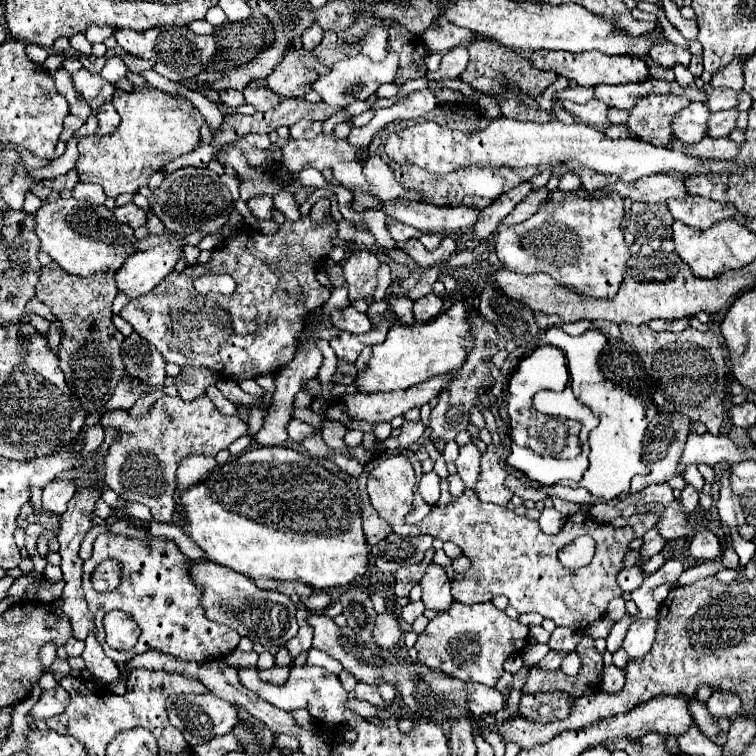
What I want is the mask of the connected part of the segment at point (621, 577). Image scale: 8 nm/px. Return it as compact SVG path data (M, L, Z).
M631 566L631 568L623 568L617 574L617 584L621 586L623 592L633 592L643 584L645 578L647 578L647 574L643 574L641 566Z

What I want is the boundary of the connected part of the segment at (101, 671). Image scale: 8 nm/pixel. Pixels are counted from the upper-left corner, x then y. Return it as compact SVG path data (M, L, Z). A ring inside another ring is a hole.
M91 632L85 640L85 650L81 654L81 658L85 660L87 670L95 676L101 678L105 682L115 682L119 678L119 668L117 664L103 652L101 644L95 638L95 632Z

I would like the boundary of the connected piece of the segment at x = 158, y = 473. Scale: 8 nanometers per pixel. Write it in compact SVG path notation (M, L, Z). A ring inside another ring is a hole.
M165 394L141 418L133 418L127 410L109 410L99 424L117 432L117 438L105 456L105 486L127 502L149 506L153 520L165 524L173 520L175 512L175 472L181 458L189 454L215 456L219 450L229 448L239 436L247 434L247 424L241 422L239 416L219 414L207 396L185 402L179 396L171 398Z

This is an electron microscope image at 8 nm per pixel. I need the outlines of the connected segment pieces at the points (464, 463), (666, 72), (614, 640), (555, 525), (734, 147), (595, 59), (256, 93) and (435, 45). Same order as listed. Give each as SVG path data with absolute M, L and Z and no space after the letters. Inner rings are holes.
M471 442L467 446L463 446L459 452L459 458L455 464L457 464L457 472L459 472L461 480L465 482L465 488L473 490L473 484L477 482L479 458L481 458L481 452Z
M649 60L649 64L651 64L651 74L653 74L653 78L657 78L657 80L667 80L667 82L673 82L673 80L675 80L671 68L663 68L663 66L659 66L659 64L655 64L655 62L651 62L651 60Z
M625 614L619 622L615 622L611 634L607 636L607 650L609 650L611 654L615 654L615 652L621 648L621 642L623 642L623 638L625 638L625 634L627 634L629 624L631 624L631 614Z
M545 508L539 518L539 528L545 534L557 534L565 524L563 514L559 514L555 508Z
M705 136L701 142L697 144L677 144L675 148L683 150L689 156L697 156L697 158L719 158L719 160L735 160L737 152L741 150L741 146L737 142L733 142L731 138L711 138Z
M597 50L571 54L571 52L533 52L529 54L529 60L541 68L551 70L559 76L565 76L567 80L573 80L579 86L597 86L597 84L627 84L627 82L641 82L649 80L649 66L639 56L607 56Z
M245 86L245 88L243 88L243 96L245 96L245 102L247 102L247 104L253 104L253 106L255 106L257 110L261 110L261 112L267 112L267 110L275 108L275 106L281 102L281 98L279 98L277 94L269 92L269 90L263 88L263 86L257 86L257 88Z
M437 18L437 24L439 24L439 28L435 28L435 30L427 28L427 32L421 36L431 52L447 52L455 46L463 46L463 44L475 40L473 32L469 32L467 28L455 26L445 18Z

